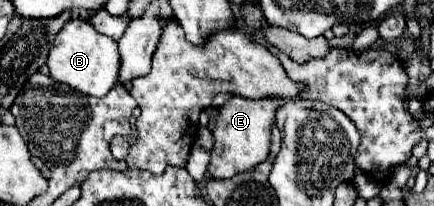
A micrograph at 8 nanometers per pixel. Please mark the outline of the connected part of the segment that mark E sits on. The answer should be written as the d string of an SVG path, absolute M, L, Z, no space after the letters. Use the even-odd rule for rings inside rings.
M232 95L222 107L220 115L216 117L216 129L214 135L214 147L212 147L212 159L208 165L208 173L218 179L230 179L236 173L244 173L252 169L254 165L262 163L270 153L272 143L272 125L274 125L274 113L284 103L280 97L266 97L266 99L242 99L240 95Z

